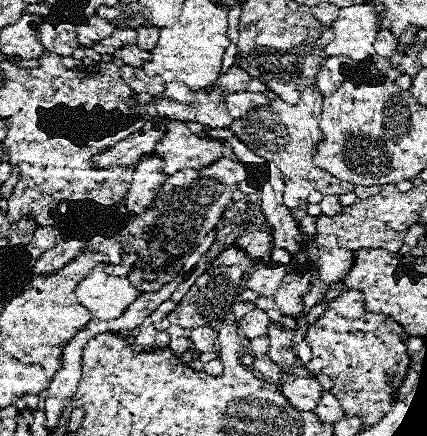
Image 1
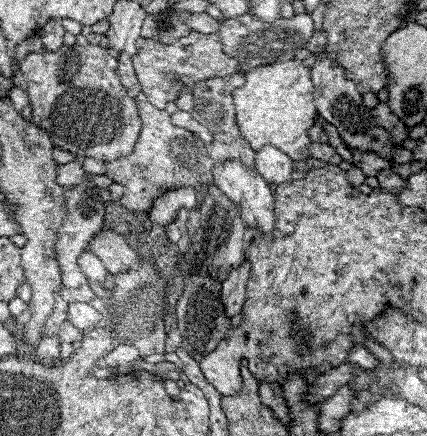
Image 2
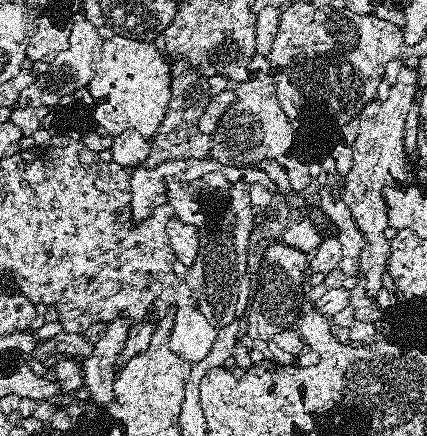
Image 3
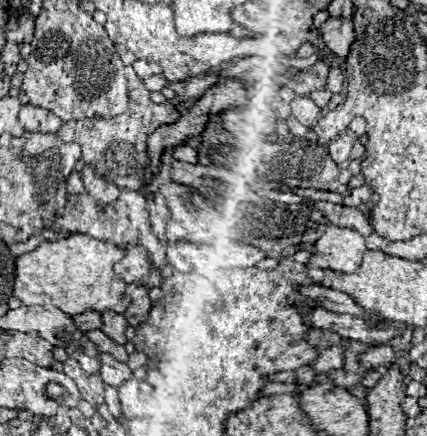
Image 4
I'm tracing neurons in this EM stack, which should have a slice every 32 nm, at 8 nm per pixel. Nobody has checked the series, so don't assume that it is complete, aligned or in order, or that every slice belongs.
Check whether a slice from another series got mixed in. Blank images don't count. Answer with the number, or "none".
none

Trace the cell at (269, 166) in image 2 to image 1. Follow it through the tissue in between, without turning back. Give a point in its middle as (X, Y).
(175, 90)

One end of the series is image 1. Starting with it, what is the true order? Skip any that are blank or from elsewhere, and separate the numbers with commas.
1, 4, 3, 2

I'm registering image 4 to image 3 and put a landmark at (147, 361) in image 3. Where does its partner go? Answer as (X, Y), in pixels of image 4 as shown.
(366, 293)

